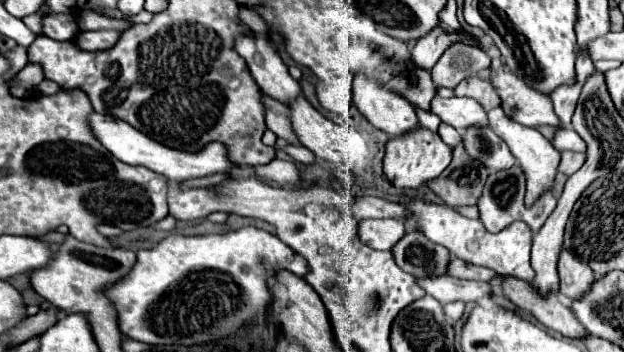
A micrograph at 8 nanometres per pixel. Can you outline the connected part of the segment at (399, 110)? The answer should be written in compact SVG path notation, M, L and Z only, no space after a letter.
M364 75L354 81L354 101L358 111L380 131L400 137L420 127L414 107L400 95L384 89Z

